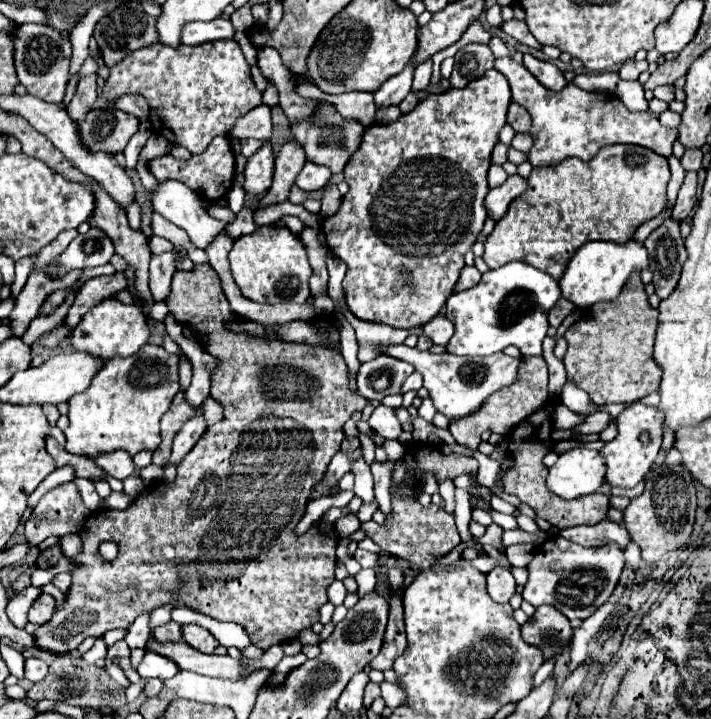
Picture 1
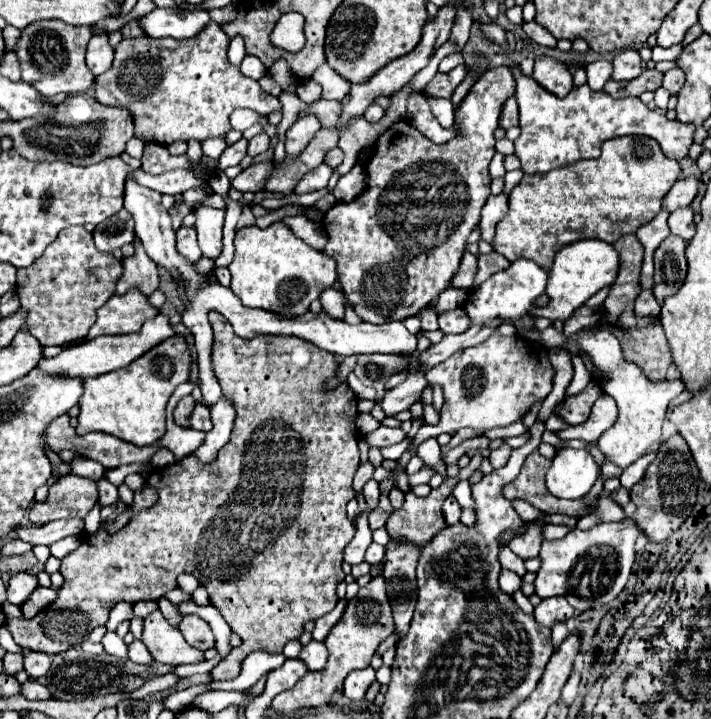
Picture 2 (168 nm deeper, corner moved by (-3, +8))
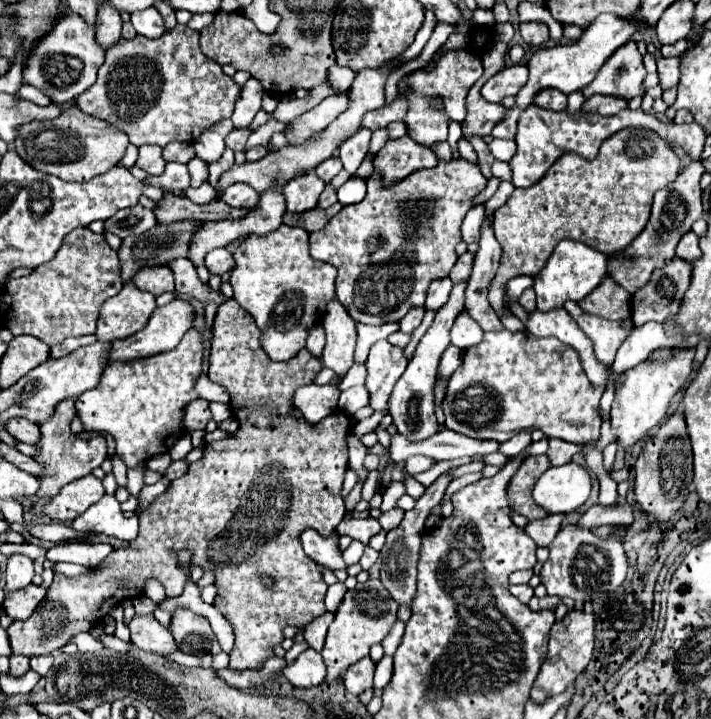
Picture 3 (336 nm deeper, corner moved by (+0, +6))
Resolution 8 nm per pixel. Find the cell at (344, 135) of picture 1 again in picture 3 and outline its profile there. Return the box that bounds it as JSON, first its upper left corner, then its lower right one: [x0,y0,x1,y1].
[315,156,343,182]

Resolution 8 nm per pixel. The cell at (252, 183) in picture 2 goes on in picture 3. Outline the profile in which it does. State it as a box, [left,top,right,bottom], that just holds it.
[221,182,259,208]

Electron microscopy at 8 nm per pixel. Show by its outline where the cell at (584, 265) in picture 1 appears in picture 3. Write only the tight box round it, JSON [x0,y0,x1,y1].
[533,242,607,312]

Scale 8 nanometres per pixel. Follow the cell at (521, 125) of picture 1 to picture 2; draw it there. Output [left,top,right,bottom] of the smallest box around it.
[500,98,518,130]

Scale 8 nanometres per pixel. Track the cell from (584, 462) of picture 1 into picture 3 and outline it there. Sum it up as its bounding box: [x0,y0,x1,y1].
[533,462,591,514]

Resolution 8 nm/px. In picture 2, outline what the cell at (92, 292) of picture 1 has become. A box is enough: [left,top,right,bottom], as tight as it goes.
[116,238,160,296]

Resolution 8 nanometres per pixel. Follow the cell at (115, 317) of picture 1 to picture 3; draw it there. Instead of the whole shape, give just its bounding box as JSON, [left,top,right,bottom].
[95,282,155,342]

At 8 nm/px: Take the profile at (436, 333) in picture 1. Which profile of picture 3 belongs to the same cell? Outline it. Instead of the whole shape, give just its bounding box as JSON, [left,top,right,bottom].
[451,310,483,350]

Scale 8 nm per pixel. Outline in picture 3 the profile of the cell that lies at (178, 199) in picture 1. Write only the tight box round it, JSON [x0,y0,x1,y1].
[205,248,235,274]

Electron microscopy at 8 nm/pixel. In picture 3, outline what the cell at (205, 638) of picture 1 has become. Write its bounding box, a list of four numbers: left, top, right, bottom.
[169,610,221,654]

